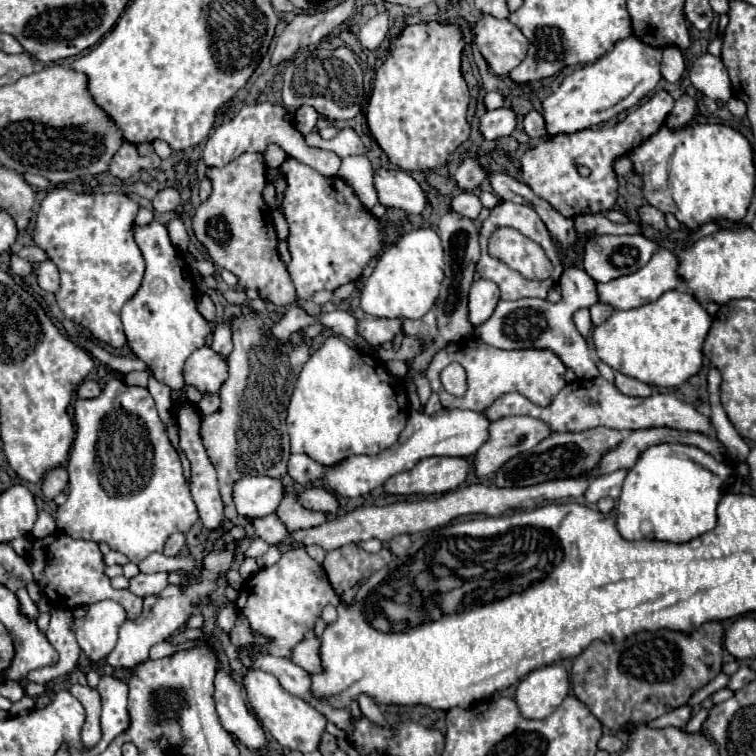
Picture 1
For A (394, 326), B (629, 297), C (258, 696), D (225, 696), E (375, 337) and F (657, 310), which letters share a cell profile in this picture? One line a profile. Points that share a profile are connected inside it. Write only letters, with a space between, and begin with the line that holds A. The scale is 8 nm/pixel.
A E
B
C
D
F

